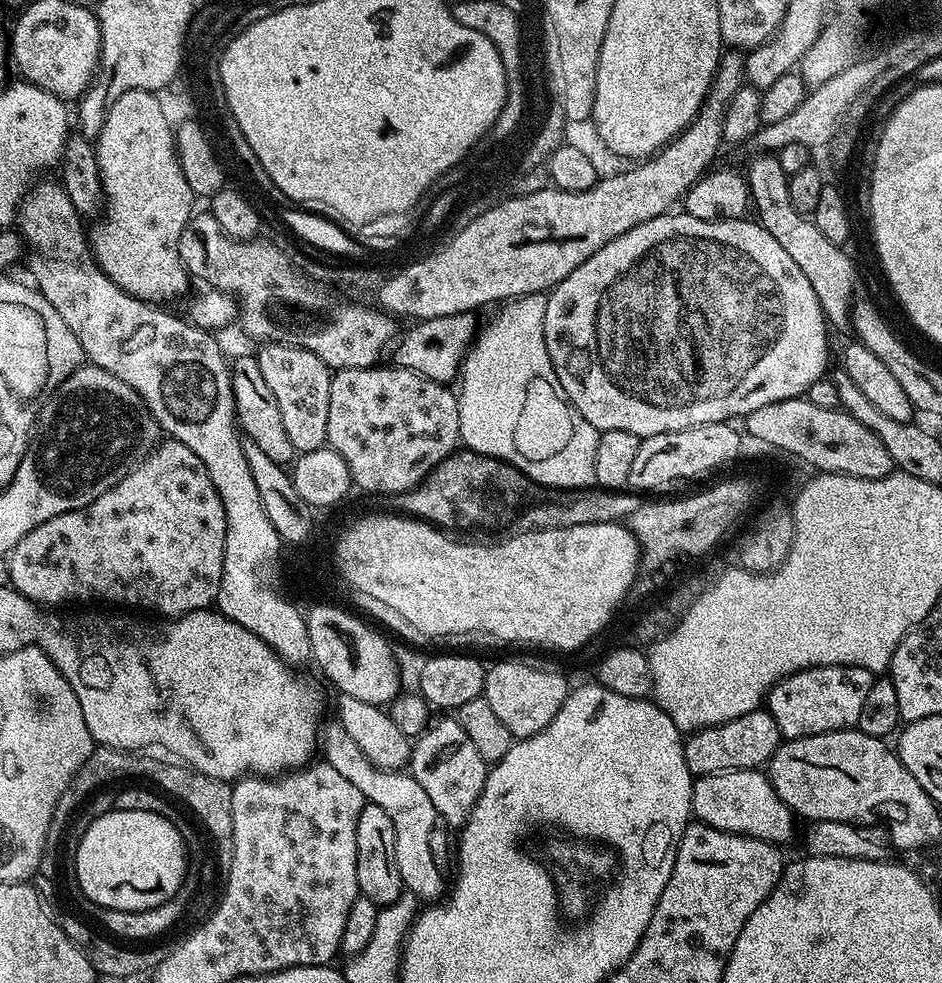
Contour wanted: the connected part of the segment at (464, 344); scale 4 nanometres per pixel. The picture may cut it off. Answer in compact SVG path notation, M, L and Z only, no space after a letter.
M463 312L422 320L413 323L413 328L408 328L405 332L403 329L394 344L395 367L417 372L439 384L451 385L459 377L464 357L473 347L474 337L478 332L476 318L476 312Z

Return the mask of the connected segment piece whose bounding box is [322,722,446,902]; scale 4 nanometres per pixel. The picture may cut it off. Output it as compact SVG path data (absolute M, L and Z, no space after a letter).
M339 722L325 723L322 728L322 752L326 763L338 770L342 778L354 782L362 790L365 801L374 806L382 806L394 826L394 858L398 861L398 874L402 874L405 889L414 893L417 901L436 902L445 895L444 876L436 865L436 852L432 849L432 831L438 825L434 802L426 795L426 790L407 771L379 768L362 754L358 742L346 734Z

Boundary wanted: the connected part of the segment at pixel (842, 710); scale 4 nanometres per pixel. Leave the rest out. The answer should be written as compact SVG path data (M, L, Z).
M822 666L807 668L779 680L766 697L766 710L778 722L784 740L797 740L803 736L847 732L856 728L858 714L866 703L874 673L858 666Z

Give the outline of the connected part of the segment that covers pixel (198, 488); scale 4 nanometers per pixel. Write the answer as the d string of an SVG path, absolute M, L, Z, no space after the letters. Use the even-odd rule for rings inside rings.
M168 438L156 445L131 472L126 474L106 494L94 498L90 506L79 508L66 514L58 514L58 518L50 518L50 522L42 522L26 538L18 542L8 553L8 578L11 587L21 592L28 600L33 600L38 606L60 606L56 604L72 604L75 600L105 600L108 604L121 604L121 609L136 610L141 608L144 612L157 612L155 615L160 618L175 618L185 616L187 612L197 612L203 608L211 609L218 598L218 590L222 582L222 558L226 546L226 510L222 506L222 498L218 498L218 490L206 470L202 466L202 458L190 450L182 442Z

